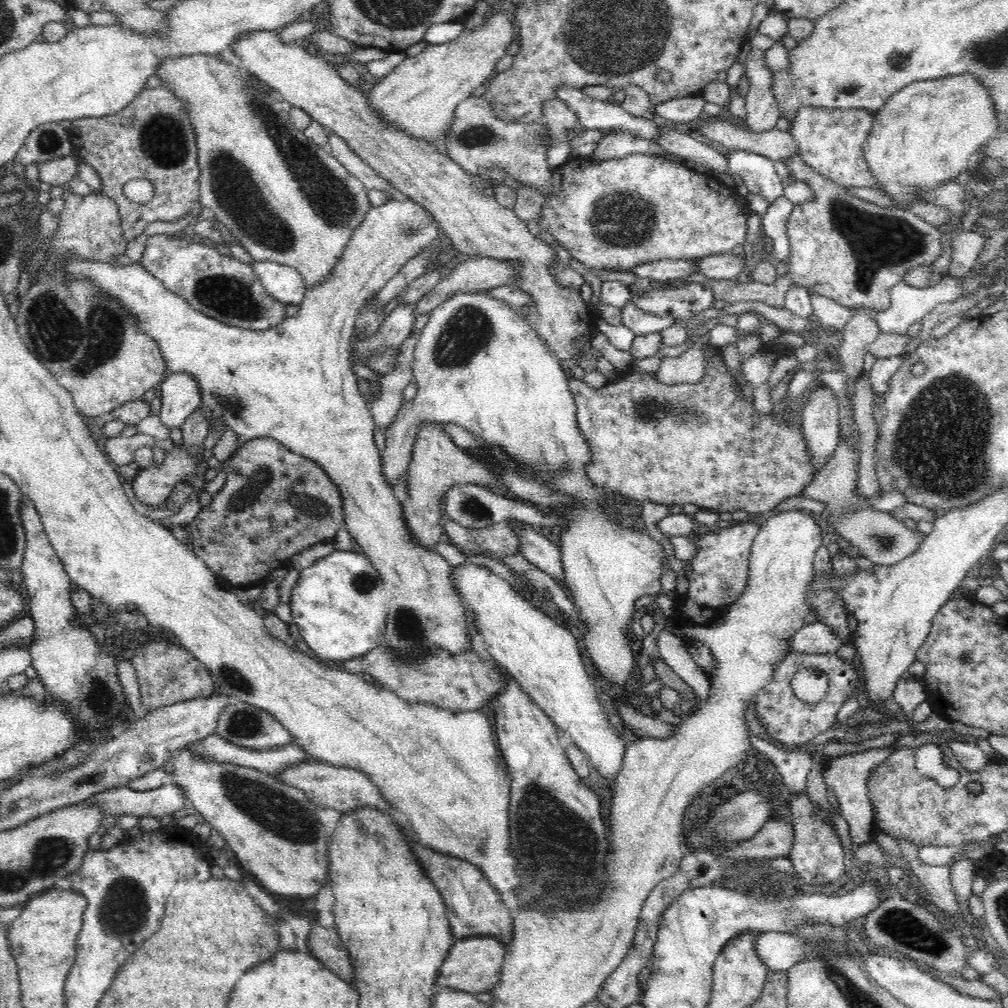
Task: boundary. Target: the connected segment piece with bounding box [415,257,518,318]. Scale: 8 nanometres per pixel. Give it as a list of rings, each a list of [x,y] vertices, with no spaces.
[[[469,257],[463,263],[457,264],[430,292],[424,294],[422,300],[418,300],[415,308],[415,318],[431,312],[441,302],[451,297],[458,291],[479,291],[496,288],[496,286],[512,285],[518,280],[518,263],[508,259],[496,259],[492,257]]]

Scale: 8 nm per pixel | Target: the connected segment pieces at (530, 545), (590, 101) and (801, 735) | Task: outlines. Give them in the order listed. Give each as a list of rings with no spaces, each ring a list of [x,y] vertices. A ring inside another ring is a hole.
[[[508,518],[505,522],[510,523],[514,527],[514,531],[518,533],[522,555],[565,588],[566,579],[564,579],[564,565],[562,565],[562,547],[550,542],[548,537],[542,535],[540,530],[526,522],[513,518]]]
[[[558,86],[556,98],[564,101],[576,115],[581,128],[588,130],[596,128],[603,132],[621,130],[629,132],[638,138],[658,140],[660,127],[649,115],[634,116],[622,109],[620,104],[608,103],[586,96],[581,89],[569,86]]]
[[[800,653],[790,654],[776,664],[772,682],[764,686],[756,696],[754,696],[754,706],[756,718],[765,727],[770,740],[778,746],[783,746],[789,750],[801,749],[808,742],[812,742],[816,736],[824,734],[830,730],[836,722],[836,713],[840,708],[857,694],[858,686],[862,684],[861,672],[857,662],[847,662],[839,658],[836,653]],[[807,668],[817,668],[828,677],[828,690],[822,700],[810,704],[796,697],[792,688],[792,677],[797,670]]]

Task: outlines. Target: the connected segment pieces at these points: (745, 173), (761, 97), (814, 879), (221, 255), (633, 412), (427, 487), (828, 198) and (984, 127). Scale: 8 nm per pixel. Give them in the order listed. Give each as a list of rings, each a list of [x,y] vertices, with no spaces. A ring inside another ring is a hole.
[[[733,150],[726,154],[729,174],[721,177],[723,182],[732,186],[733,176],[740,175],[749,192],[763,196],[769,204],[784,194],[785,188],[777,175],[774,161],[752,151]]]
[[[751,47],[745,62],[749,89],[744,96],[747,110],[744,125],[748,131],[764,132],[774,128],[781,117],[774,91],[772,70],[766,65],[766,51]]]
[[[804,790],[798,798],[790,800],[790,819],[794,827],[794,844],[788,859],[794,865],[795,876],[807,884],[824,885],[832,883],[845,874],[844,853],[840,836],[830,818],[820,810],[820,806],[810,799]]]
[[[152,235],[147,238],[141,263],[170,292],[222,324],[250,330],[268,330],[287,319],[287,304],[274,298],[264,288],[252,265],[236,260],[221,248],[212,249],[198,238],[183,241],[182,236]]]
[[[711,346],[710,351],[708,356],[703,352],[705,354],[707,374],[704,381],[699,384],[664,384],[658,381],[657,375],[650,376],[639,373],[632,367],[626,374],[618,373],[616,380],[607,382],[598,390],[588,388],[583,380],[576,380],[576,378],[569,380],[569,390],[573,395],[576,405],[578,427],[580,427],[582,435],[584,435],[584,439],[587,440],[591,452],[591,459],[585,466],[585,474],[587,474],[587,477],[594,486],[602,489],[602,491],[606,491],[606,493],[617,495],[618,498],[622,498],[630,504],[635,504],[638,508],[646,501],[652,501],[660,505],[683,506],[685,504],[694,504],[702,510],[716,513],[731,512],[733,514],[737,510],[744,509],[750,514],[750,517],[754,514],[768,512],[792,497],[802,496],[804,488],[814,480],[816,474],[815,470],[811,467],[811,462],[809,462],[811,456],[809,456],[807,444],[805,443],[804,430],[802,430],[802,427],[800,428],[800,425],[797,426],[797,423],[794,421],[794,414],[784,411],[786,406],[783,402],[783,404],[774,407],[772,412],[766,417],[758,417],[753,411],[754,391],[752,391],[752,387],[746,387],[746,381],[744,381],[742,373],[732,376],[728,372],[724,364],[721,348]],[[736,390],[742,392],[740,396],[737,395]]]
[[[424,422],[424,424],[420,424],[420,430],[416,433],[413,453],[406,475],[406,489],[408,490],[406,490],[404,502],[401,504],[407,529],[414,542],[422,544],[424,548],[435,550],[436,544],[440,541],[444,541],[444,536],[446,536],[444,534],[445,529],[440,525],[443,499],[448,495],[451,486],[454,486],[454,484],[458,482],[468,482],[476,484],[477,486],[497,490],[499,487],[503,486],[502,479],[500,479],[502,478],[502,468],[503,472],[506,472],[506,470],[515,470],[515,472],[520,472],[521,474],[528,473],[528,475],[531,475],[529,472],[525,472],[522,467],[518,466],[518,463],[516,463],[506,451],[502,452],[502,449],[500,449],[498,445],[485,443],[485,448],[487,448],[489,455],[485,459],[480,459],[478,455],[470,455],[466,449],[458,447],[447,432],[443,430],[441,424],[437,424],[436,422]]]
[[[794,154],[785,164],[798,181],[814,191],[814,198],[795,204],[786,219],[785,233],[790,243],[788,272],[785,277],[776,276],[774,284],[760,284],[754,280],[734,283],[732,278],[714,280],[698,272],[680,279],[710,285],[719,307],[752,300],[783,308],[789,286],[802,285],[810,294],[831,298],[845,310],[866,307],[882,312],[890,306],[890,288],[903,282],[908,270],[934,264],[942,256],[939,229],[913,212],[888,209],[850,195],[846,187],[808,167],[799,154]]]
[[[963,72],[939,79],[919,80],[901,88],[875,113],[870,136],[864,144],[865,158],[872,175],[878,179],[881,188],[900,206],[908,208],[914,201],[923,201],[921,196],[944,181],[952,181],[958,174],[968,170],[968,161],[975,154],[981,154],[986,144],[998,132],[996,103],[984,83]]]

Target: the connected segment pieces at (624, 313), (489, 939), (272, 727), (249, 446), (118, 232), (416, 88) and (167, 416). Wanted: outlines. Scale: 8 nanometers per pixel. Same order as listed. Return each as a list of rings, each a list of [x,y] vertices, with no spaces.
[[[626,303],[624,308],[621,308],[621,324],[632,330],[636,336],[662,332],[676,322],[680,322],[680,319],[672,315],[658,316],[648,313],[632,303]]]
[[[476,935],[463,940],[456,940],[454,946],[450,948],[444,965],[439,973],[436,987],[449,986],[454,989],[478,994],[489,992],[498,986],[501,981],[504,956],[506,956],[508,944],[496,939],[492,935]]]
[[[242,701],[224,708],[214,733],[252,750],[275,749],[292,742],[292,735],[276,717]]]
[[[260,438],[244,443],[240,448],[237,448],[232,458],[226,462],[224,471],[227,476],[224,487],[212,498],[211,504],[208,507],[202,507],[202,510],[197,514],[196,518],[189,524],[192,537],[190,547],[196,553],[196,556],[204,560],[204,563],[206,563],[214,573],[223,576],[230,584],[233,584],[235,588],[242,586],[244,578],[267,578],[271,570],[278,569],[276,562],[290,560],[294,554],[298,554],[316,543],[332,541],[333,537],[336,536],[336,532],[338,532],[340,528],[345,527],[342,496],[339,494],[339,490],[336,484],[334,484],[334,481],[328,477],[328,473],[326,473],[318,463],[290,451],[288,447],[276,439]]]
[[[92,191],[91,194],[85,196],[74,194],[72,192],[64,193],[62,197],[64,199],[64,206],[62,212],[59,214],[60,218],[59,227],[58,230],[54,234],[52,234],[52,238],[50,238],[50,248],[48,248],[48,251],[50,251],[52,255],[65,255],[66,253],[70,253],[70,255],[76,255],[76,257],[80,257],[80,259],[90,259],[90,261],[94,262],[106,261],[108,263],[116,263],[116,265],[120,265],[114,260],[114,256],[118,254],[123,254],[123,252],[126,250],[128,240],[126,240],[123,235],[123,230],[121,227],[121,216],[119,215],[119,210],[117,209],[117,204],[115,200],[112,200],[112,198],[102,194],[101,191],[100,192]]]
[[[505,8],[500,13],[496,12],[488,21],[485,20],[485,24],[475,30],[462,28],[460,38],[452,42],[429,44],[418,55],[406,57],[404,62],[393,68],[379,82],[376,81],[371,92],[366,94],[371,110],[377,112],[380,120],[397,126],[402,132],[419,138],[419,140],[427,140],[441,150],[446,132],[450,130],[454,122],[456,106],[462,100],[468,100],[476,88],[486,84],[495,75],[495,64],[502,56],[508,54],[509,46],[516,42],[517,20],[510,19]]]
[[[188,373],[167,375],[160,384],[160,415],[157,417],[170,431],[182,429],[185,421],[202,402],[198,381]]]

